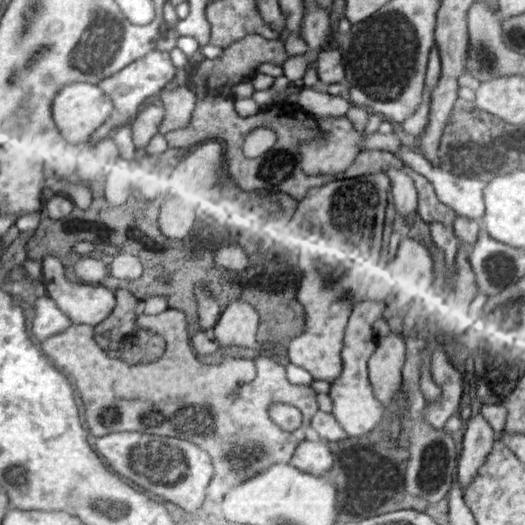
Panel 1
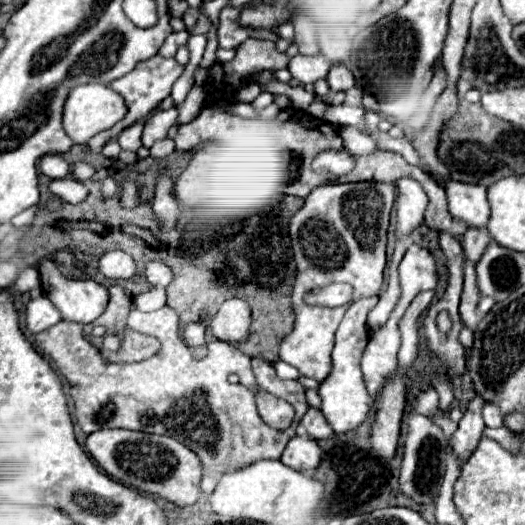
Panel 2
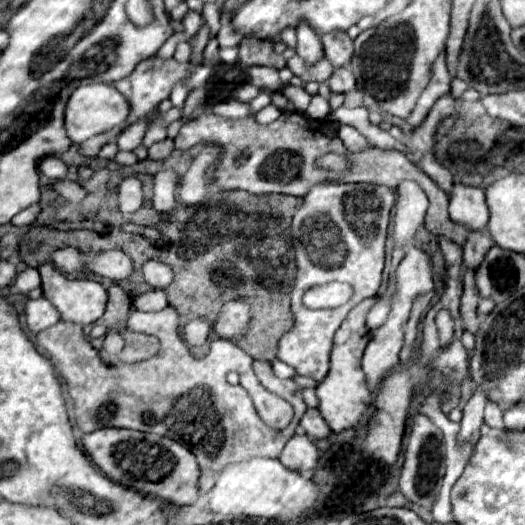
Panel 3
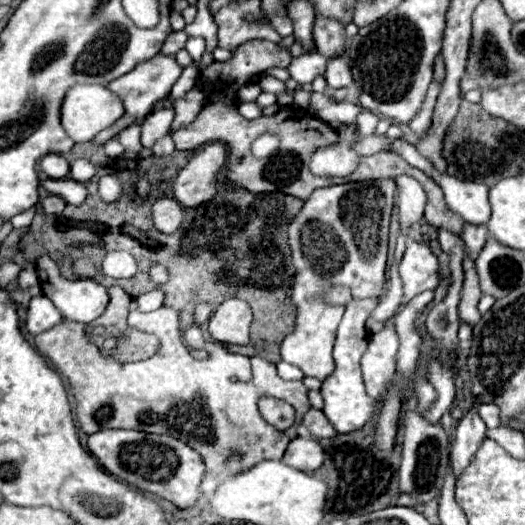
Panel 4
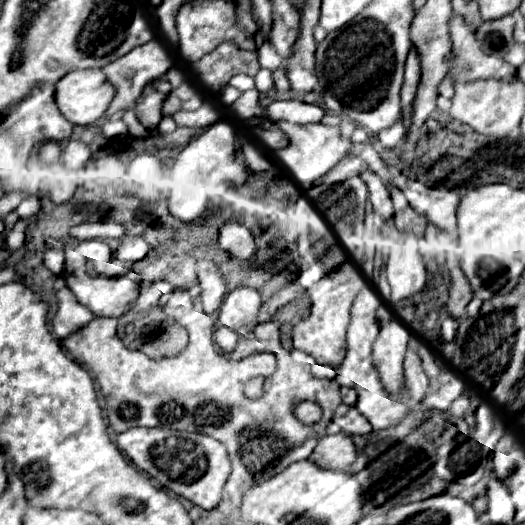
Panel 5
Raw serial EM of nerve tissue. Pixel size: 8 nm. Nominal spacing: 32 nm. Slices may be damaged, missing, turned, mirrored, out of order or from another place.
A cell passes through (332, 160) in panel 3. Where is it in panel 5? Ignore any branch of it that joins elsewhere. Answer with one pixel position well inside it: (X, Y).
(315, 148)

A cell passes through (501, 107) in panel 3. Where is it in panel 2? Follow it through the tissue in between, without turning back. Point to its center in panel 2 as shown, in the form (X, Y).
(522, 107)

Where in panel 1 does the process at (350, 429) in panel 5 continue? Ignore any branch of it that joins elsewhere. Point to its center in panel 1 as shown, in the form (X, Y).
(325, 424)

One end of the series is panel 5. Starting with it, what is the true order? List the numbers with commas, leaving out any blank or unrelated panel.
5, 1, 4, 2, 3

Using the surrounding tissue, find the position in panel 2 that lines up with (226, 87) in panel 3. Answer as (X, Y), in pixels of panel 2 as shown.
(226, 87)

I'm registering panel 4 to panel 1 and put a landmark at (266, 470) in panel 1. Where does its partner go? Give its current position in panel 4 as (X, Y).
(259, 467)

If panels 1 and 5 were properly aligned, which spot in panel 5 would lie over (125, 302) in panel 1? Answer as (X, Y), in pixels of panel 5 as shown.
(148, 293)

